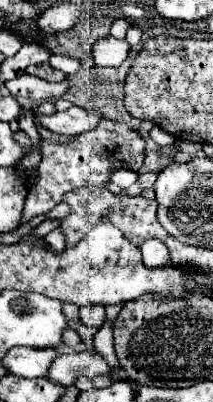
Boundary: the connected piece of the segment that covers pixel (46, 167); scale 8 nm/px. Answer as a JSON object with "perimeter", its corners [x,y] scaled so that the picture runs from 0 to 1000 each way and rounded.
{"perimeter":[[[479,296],[479,306],[441,316],[441,326],[404,326],[366,336],[319,361],[188,351],[188,376],[197,376],[197,400],[178,410],[178,445],[169,445],[169,460],[131,475],[94,560],[122,560],[141,545],[225,530],[244,515],[263,515],[291,500],[291,485],[329,470],[413,465],[413,460],[498,460],[516,450],[516,425],[535,415],[573,410],[620,425],[648,425],[685,386],[685,356],[657,341],[657,331],[610,321],[601,311]]]}

